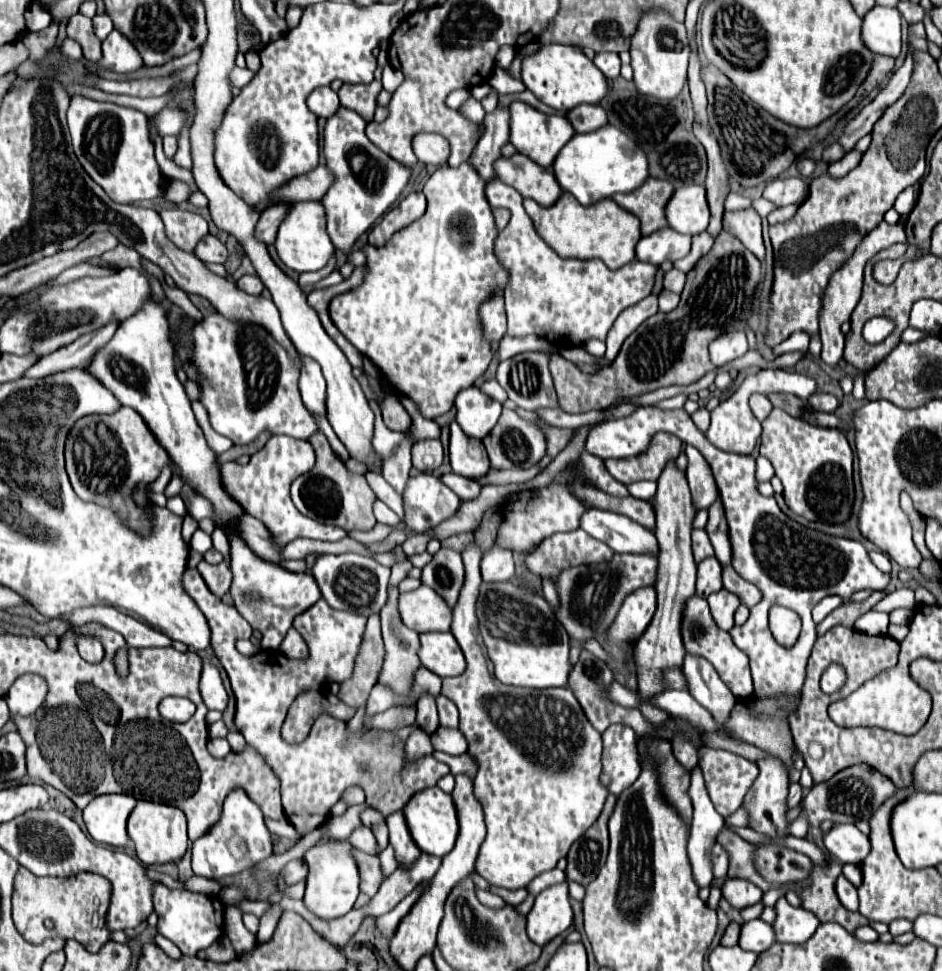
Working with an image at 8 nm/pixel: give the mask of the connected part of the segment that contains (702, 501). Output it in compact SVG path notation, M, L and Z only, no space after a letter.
M686 445L684 451L688 455L686 477L688 477L692 501L696 505L696 511L700 511L700 509L706 509L714 503L714 499L718 495L718 489L716 489L714 477L710 473L710 467L708 467L706 459L702 457L702 453L692 445Z

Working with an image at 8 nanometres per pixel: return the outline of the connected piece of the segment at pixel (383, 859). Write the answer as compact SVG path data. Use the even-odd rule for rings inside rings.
M390 845L380 853L380 869L384 879L388 877L388 873L392 873L392 869L396 869L396 859L394 859L394 853L390 851Z

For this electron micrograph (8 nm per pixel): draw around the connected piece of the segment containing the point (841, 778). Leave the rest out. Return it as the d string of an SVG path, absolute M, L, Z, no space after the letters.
M854 765L850 769L844 769L840 773L836 773L830 781L818 783L810 789L810 793L806 795L802 807L808 811L808 819L810 819L810 833L808 839L816 843L816 839L822 839L822 831L820 831L820 823L830 819L834 823L856 823L856 821L868 821L872 817L872 813L892 795L896 793L894 783L884 777L882 773L878 773L876 769L872 769L870 765Z

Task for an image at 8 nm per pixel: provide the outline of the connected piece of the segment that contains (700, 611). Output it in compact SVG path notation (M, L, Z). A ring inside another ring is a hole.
M698 595L688 599L688 603L686 603L686 611L684 611L684 619L682 619L682 639L684 639L684 647L688 653L700 655L716 667L720 679L726 681L726 685L730 687L730 691L734 695L738 695L738 697L750 697L752 695L752 677L750 677L748 657L740 649L736 649L736 645L732 643L728 633L722 631L714 623L714 619L710 615L708 601L698 597Z

